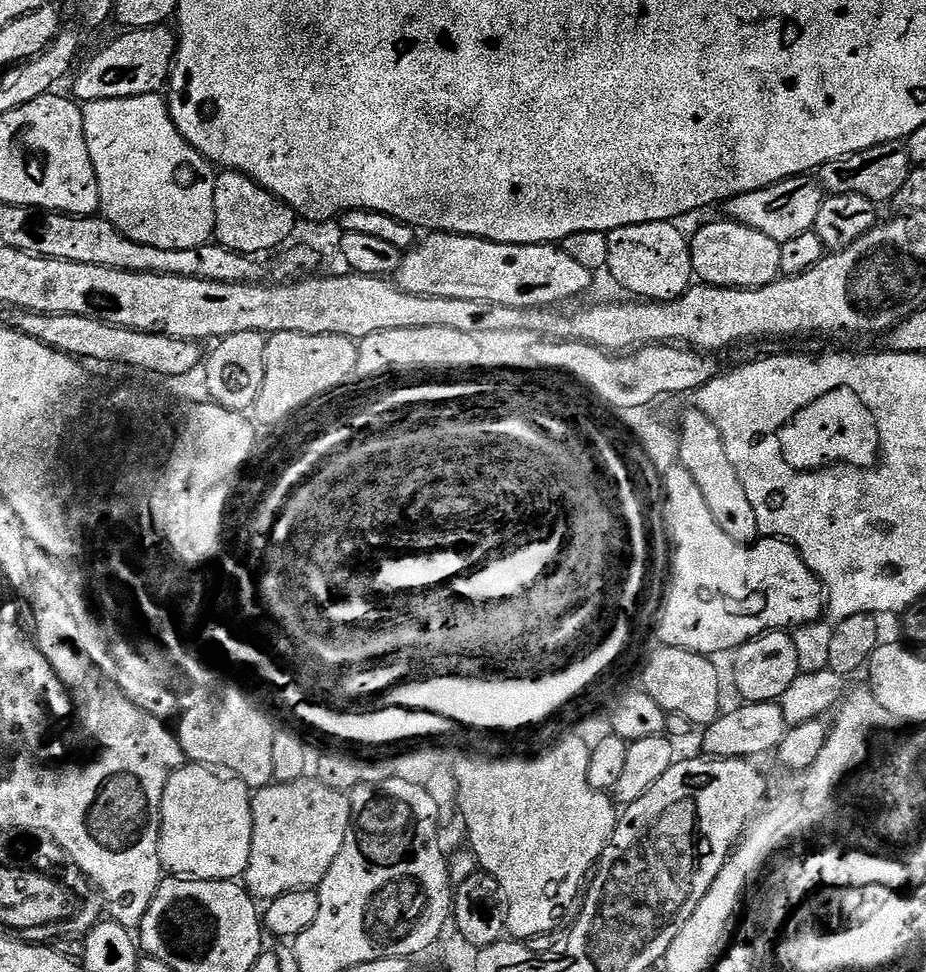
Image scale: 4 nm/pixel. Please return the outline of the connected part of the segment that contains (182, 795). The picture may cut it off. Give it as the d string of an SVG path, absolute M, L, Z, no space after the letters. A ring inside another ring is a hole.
M188 762L177 768L162 794L161 865L173 876L194 880L243 877L252 845L252 797L247 784L225 778L205 765Z

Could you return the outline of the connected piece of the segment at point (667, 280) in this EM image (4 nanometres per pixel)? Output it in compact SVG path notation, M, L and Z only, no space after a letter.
M663 220L622 226L608 233L610 258L606 272L632 295L629 297L644 302L667 302L678 299L692 287L692 245L689 237L676 227L675 223Z

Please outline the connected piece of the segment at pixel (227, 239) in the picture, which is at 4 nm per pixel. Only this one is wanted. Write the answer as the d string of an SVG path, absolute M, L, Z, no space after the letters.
M231 170L221 171L217 175L214 218L216 219L214 236L218 243L230 251L240 252L241 255L248 257L255 257L258 254L256 252L275 253L281 246L287 245L292 240L290 239L292 231L298 223L296 213L274 193L244 173Z

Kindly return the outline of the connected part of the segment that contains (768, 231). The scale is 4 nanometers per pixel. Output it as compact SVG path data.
M805 174L791 176L762 190L750 190L746 194L731 196L723 205L722 211L727 219L737 220L742 226L750 226L761 234L766 234L766 238L774 238L782 245L788 239L815 229L818 210L822 210L825 197L826 193L821 188L819 179Z

